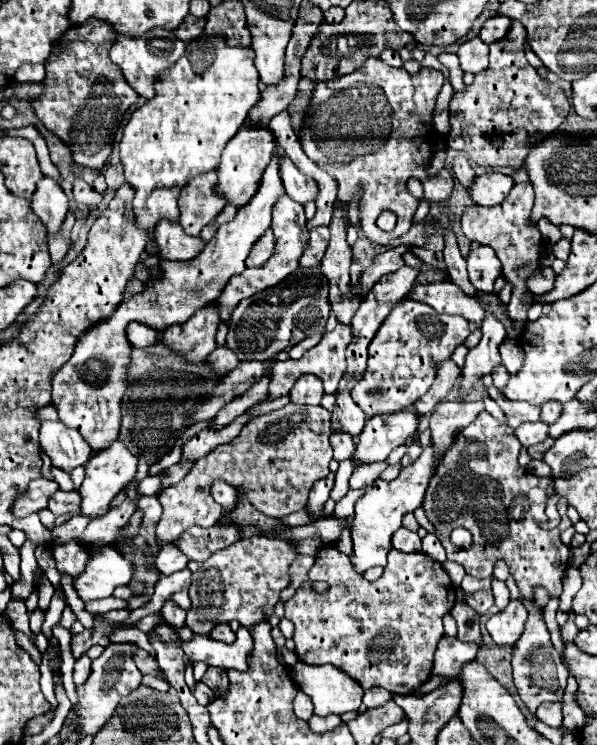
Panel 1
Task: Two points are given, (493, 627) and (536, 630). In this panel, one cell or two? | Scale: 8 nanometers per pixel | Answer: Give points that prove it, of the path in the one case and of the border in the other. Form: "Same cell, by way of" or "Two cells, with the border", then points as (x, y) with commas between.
Two cells, with the border (511, 599), (521, 600), (528, 611), (523, 634), (514, 645)

